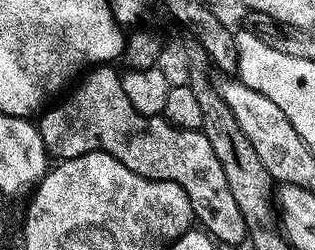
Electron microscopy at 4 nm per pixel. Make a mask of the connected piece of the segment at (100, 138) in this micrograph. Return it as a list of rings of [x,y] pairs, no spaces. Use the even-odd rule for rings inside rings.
[[[100,65],[88,70],[82,76],[83,84],[64,103],[56,102],[42,112],[37,126],[43,143],[54,158],[56,155],[59,159],[86,160],[94,151],[104,151],[141,177],[171,183],[175,127],[163,117],[137,114],[125,97],[120,72],[115,69],[111,65]]]

